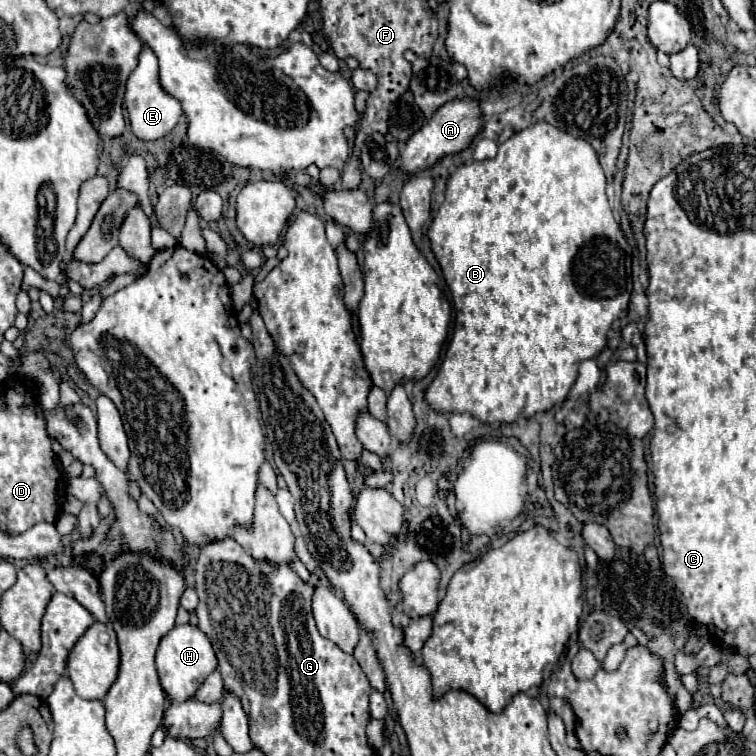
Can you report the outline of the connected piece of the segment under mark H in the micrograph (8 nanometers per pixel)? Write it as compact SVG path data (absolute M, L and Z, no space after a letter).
M190 623L176 625L174 629L170 629L162 637L158 645L158 653L156 653L156 667L158 667L160 683L172 701L190 699L194 691L202 685L202 681L216 669L216 663L218 661L216 661L210 639L206 637L206 633L202 633L198 627Z

